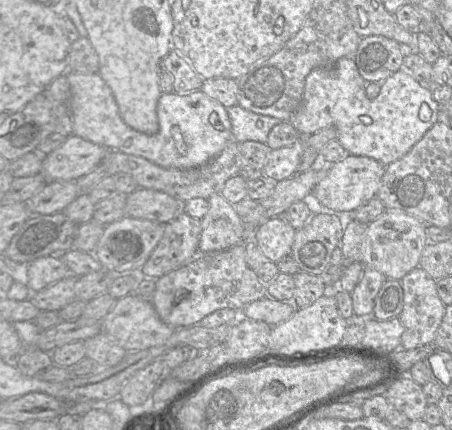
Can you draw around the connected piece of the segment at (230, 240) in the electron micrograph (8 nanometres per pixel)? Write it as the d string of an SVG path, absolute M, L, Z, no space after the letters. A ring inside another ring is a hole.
M212 194L207 200L209 210L201 219L198 254L210 254L245 244L246 229L234 206L220 194Z

